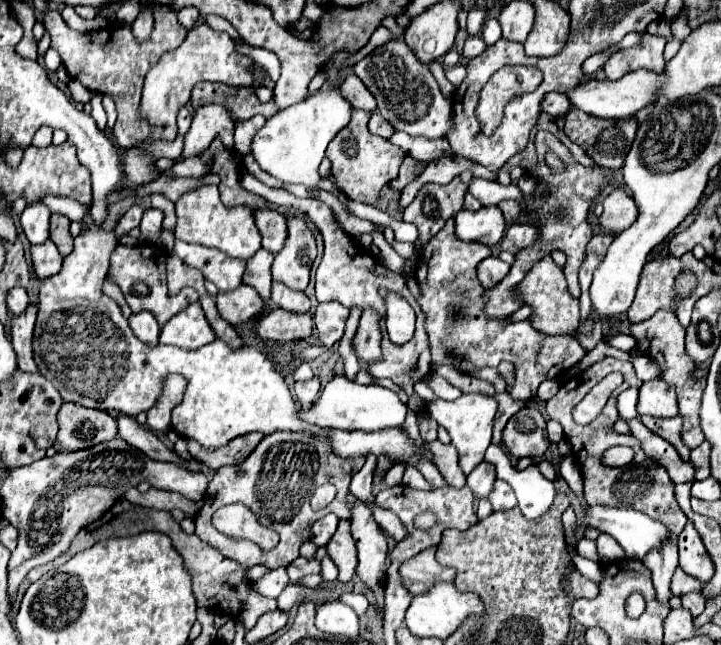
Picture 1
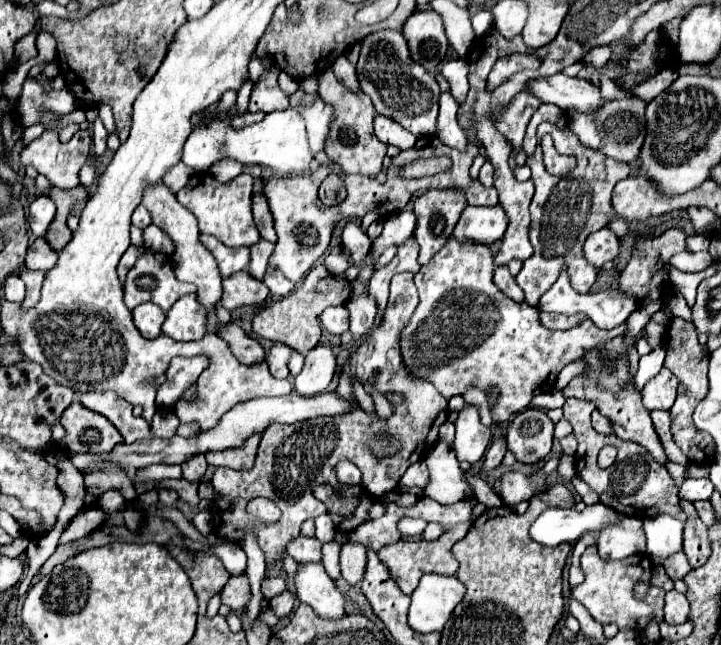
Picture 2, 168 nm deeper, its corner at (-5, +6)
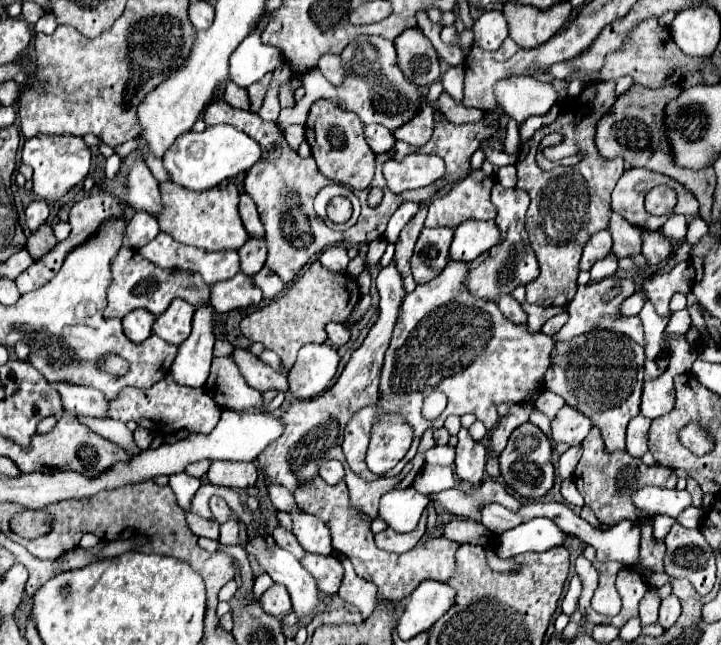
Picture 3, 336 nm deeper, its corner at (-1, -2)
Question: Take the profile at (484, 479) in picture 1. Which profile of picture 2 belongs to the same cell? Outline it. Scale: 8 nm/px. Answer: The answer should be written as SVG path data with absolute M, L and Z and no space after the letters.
M504 438L494 440L494 442L492 442L492 446L488 448L486 456L484 456L482 470L484 470L484 472L490 472L490 470L494 470L496 466L500 466L500 462L502 462L504 454L506 454L506 440L504 440Z

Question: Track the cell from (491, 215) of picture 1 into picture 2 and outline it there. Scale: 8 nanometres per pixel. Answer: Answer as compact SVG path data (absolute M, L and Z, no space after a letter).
M466 206L456 228L454 238L458 242L478 242L478 244L492 244L500 240L506 232L508 218L500 206L492 208L472 208Z

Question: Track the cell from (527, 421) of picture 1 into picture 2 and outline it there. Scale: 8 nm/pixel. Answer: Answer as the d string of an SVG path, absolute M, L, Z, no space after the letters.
M526 408L508 422L508 450L522 464L536 464L548 456L552 448L552 432L554 422L544 410Z

